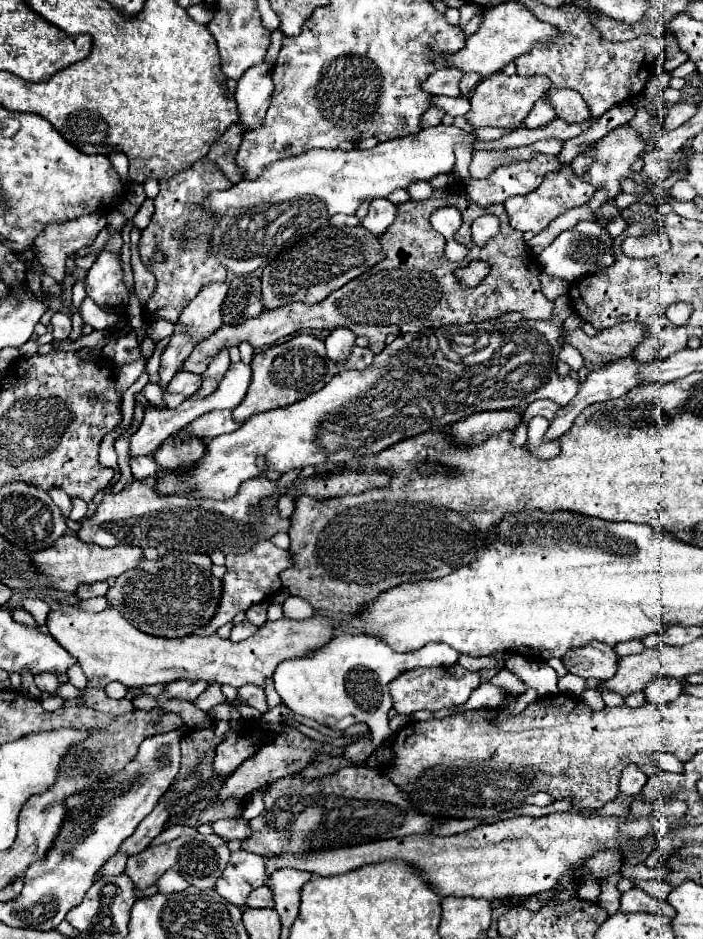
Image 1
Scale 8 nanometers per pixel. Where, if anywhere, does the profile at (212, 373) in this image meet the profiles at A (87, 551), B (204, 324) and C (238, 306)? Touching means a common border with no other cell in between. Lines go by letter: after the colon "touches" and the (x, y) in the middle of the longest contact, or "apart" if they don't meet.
A: apart
B: apart
C: apart

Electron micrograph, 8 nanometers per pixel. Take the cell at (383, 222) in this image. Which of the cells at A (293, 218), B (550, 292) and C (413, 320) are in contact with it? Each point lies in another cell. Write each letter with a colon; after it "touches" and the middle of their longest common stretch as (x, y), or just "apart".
A: touches (378, 197)
B: apart
C: touches (391, 222)

